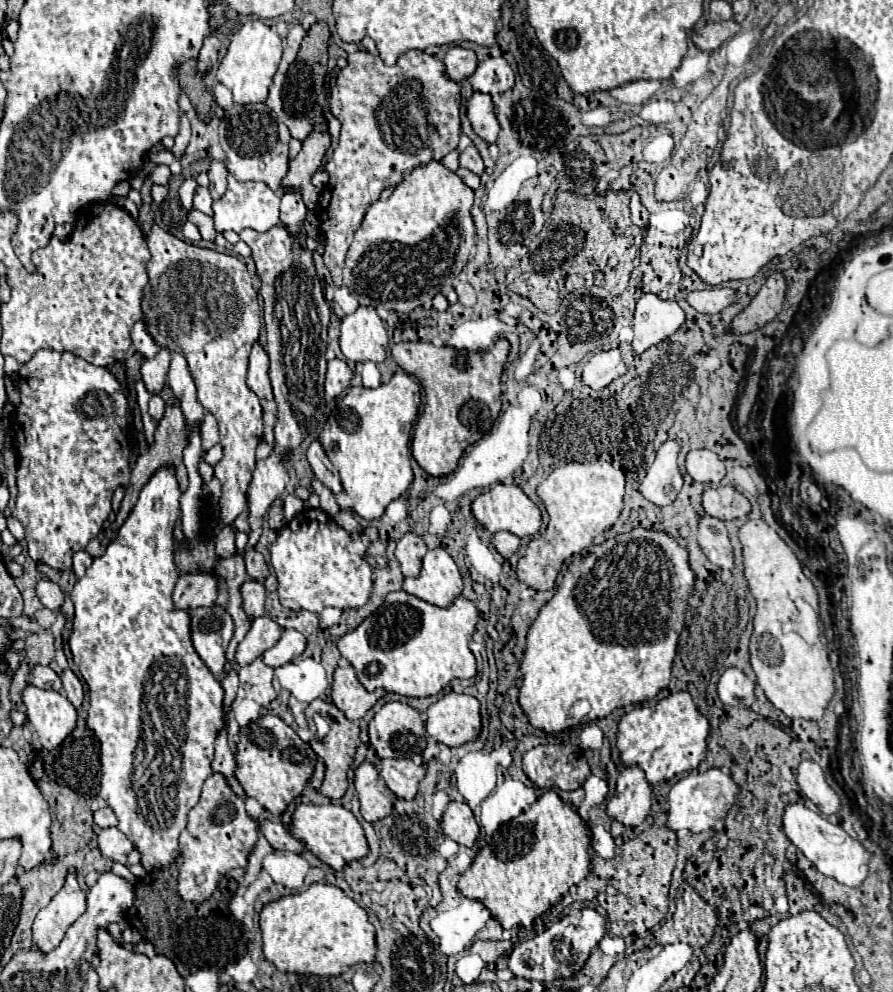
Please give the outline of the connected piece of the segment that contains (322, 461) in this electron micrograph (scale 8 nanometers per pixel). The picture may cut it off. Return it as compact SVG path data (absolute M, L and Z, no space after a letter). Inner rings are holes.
M312 441L312 445L308 447L308 461L312 465L312 471L316 475L318 481L322 481L328 489L332 489L332 493L340 493L342 491L342 483L340 483L340 475L336 471L336 467L330 463L330 459L326 457L322 445L318 441Z

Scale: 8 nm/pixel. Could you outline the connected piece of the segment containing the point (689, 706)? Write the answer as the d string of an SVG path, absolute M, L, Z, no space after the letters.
M688 691L672 693L654 707L636 707L618 723L618 751L622 763L638 763L650 785L692 771L706 757L706 739L710 733L708 719L698 711Z

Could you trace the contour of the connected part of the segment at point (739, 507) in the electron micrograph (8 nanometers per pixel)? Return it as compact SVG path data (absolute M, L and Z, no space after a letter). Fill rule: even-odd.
M734 487L706 489L702 497L702 505L710 517L716 517L722 521L746 517L750 513L750 501Z

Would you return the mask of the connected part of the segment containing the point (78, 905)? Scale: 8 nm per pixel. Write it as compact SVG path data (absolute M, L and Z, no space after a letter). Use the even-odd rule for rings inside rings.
M68 869L64 887L52 897L52 901L40 909L34 919L34 945L40 951L52 951L64 937L66 929L86 909L86 895L76 883L76 869Z

